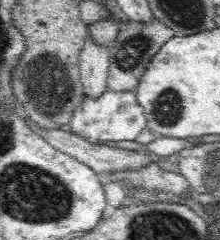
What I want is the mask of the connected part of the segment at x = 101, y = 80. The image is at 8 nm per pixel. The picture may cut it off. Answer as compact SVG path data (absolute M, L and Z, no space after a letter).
M84 46L78 53L78 79L85 98L96 98L106 91L108 54L104 47Z

